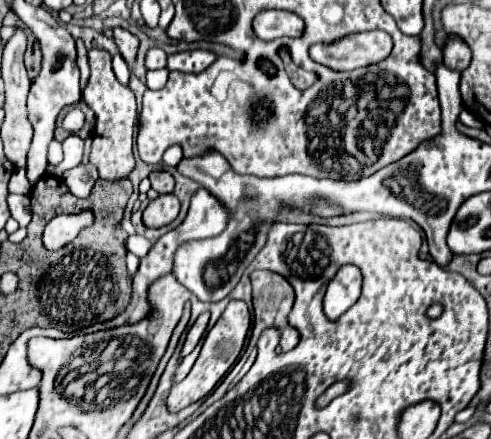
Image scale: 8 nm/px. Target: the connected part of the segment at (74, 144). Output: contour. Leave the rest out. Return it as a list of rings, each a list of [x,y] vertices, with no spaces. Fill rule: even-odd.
[[[69,135],[65,141],[63,141],[63,161],[51,169],[47,169],[47,173],[51,175],[57,175],[61,177],[67,169],[73,169],[81,163],[81,155],[83,155],[83,139],[77,137],[77,135]]]

